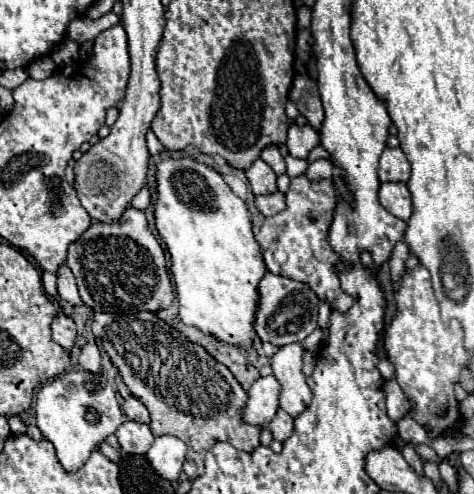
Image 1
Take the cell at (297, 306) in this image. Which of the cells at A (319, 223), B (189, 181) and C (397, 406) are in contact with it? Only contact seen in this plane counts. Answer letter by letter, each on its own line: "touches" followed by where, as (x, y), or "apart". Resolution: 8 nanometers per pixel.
A: touches (297, 280)
B: touches (258, 305)
C: apart

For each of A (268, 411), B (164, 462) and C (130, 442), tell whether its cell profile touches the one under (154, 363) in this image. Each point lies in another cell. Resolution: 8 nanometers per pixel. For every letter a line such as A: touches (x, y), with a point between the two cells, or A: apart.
A: touches (242, 414)
B: touches (180, 440)
C: touches (150, 431)

